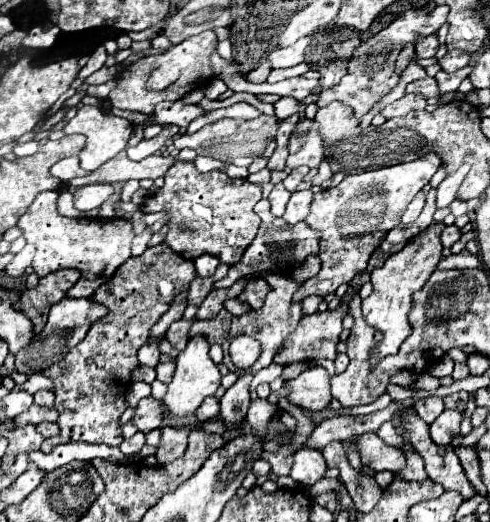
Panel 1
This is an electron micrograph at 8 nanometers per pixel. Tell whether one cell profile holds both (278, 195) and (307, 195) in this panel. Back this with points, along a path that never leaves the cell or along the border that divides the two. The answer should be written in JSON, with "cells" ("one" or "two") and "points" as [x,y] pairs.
{"cells":"two","points":[[283,217],[283,214],[285,214],[285,210],[287,207],[287,202],[289,202],[292,193]]}

